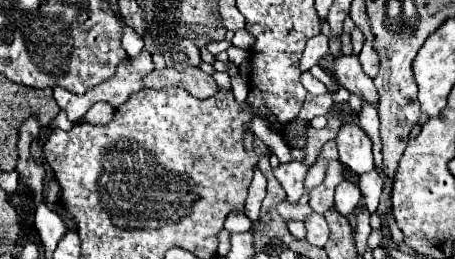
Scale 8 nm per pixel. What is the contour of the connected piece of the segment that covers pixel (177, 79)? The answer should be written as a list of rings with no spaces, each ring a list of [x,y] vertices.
[[[153,55],[155,69],[161,71],[151,71],[143,79],[145,89],[163,89],[163,87],[181,87],[187,93],[191,93],[197,99],[207,99],[217,93],[217,83],[211,75],[203,73],[199,67],[191,67],[185,71],[177,69],[165,69],[165,61],[161,55]]]

